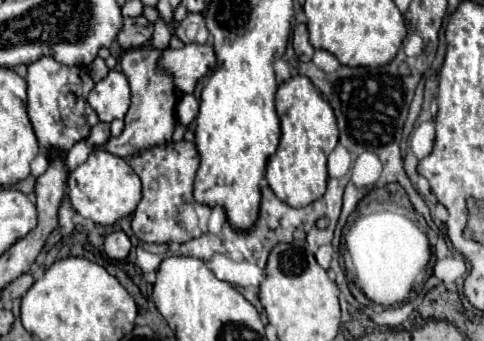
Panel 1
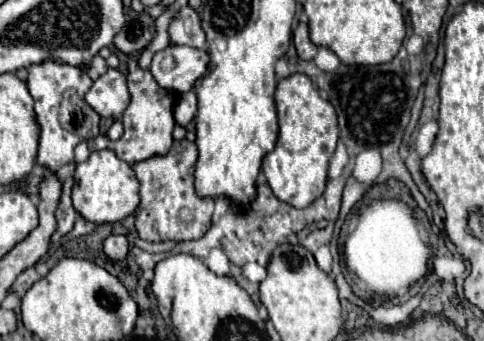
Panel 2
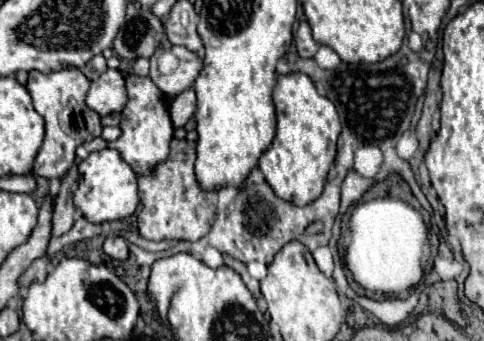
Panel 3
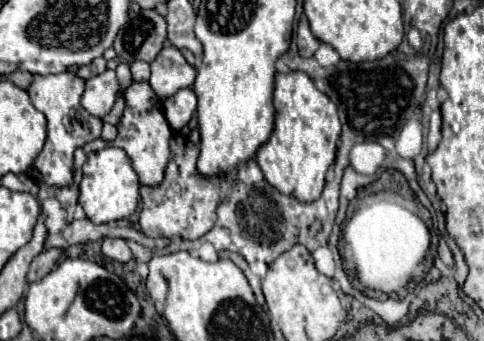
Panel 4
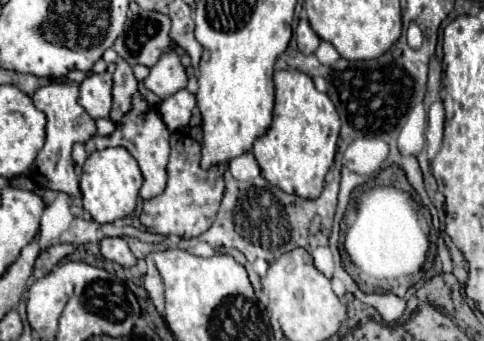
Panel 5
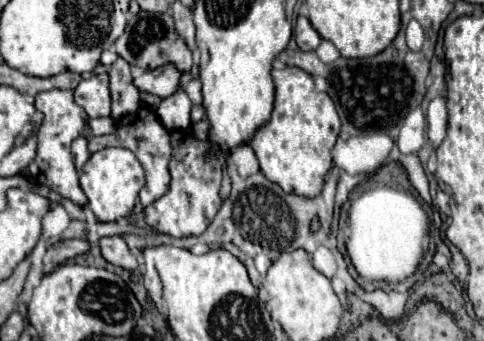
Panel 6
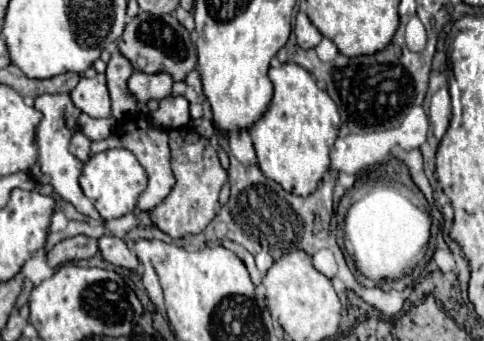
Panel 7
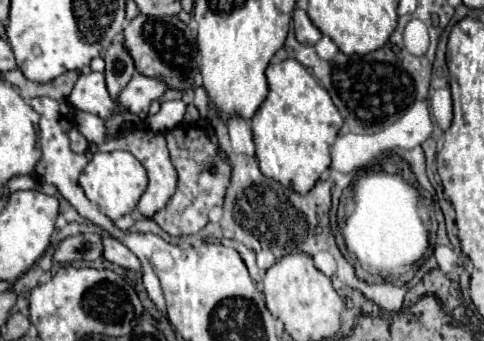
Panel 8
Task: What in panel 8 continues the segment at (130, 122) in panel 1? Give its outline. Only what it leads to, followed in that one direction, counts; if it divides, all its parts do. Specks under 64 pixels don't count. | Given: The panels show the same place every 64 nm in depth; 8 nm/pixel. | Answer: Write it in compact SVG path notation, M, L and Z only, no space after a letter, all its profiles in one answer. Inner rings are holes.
M148 126L126 128L126 130L118 132L112 140L106 140L104 144L98 146L98 152L112 152L112 150L126 150L126 152L130 152L146 168L146 172L148 172L148 188L146 188L146 192L142 194L142 198L138 202L138 210L140 210L142 216L152 218L160 208L166 206L166 202L170 200L170 196L176 190L176 170L174 170L174 166L170 162L170 154L168 154L168 148L166 148L164 134L152 132Z

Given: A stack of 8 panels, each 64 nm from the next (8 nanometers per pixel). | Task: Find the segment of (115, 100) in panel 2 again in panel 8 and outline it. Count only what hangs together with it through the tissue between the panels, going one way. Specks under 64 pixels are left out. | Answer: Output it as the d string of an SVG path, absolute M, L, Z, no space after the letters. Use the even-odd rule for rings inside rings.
M100 72L80 74L68 100L74 108L90 112L100 118L110 118L114 114L114 102L106 90L104 74Z

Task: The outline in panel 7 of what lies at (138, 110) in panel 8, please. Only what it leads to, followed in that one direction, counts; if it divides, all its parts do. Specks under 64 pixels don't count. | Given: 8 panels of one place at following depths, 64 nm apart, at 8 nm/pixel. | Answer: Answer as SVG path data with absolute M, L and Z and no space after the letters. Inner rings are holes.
M136 70L128 80L128 88L138 98L140 104L146 104L150 98L162 100L162 98L170 96L172 84L174 84L174 80L172 80L172 76L168 76L168 72L146 74L146 72Z

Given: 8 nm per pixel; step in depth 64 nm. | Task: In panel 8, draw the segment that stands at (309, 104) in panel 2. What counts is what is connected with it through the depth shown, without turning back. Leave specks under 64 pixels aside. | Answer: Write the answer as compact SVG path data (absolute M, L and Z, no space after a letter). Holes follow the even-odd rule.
M288 58L280 64L270 64L266 78L270 92L250 122L256 144L256 160L264 176L284 184L284 188L292 188L298 194L308 194L320 180L320 174L330 166L330 146L334 144L334 138L342 128L342 116L328 96L326 88L320 86L320 82L316 82L316 78L296 60Z

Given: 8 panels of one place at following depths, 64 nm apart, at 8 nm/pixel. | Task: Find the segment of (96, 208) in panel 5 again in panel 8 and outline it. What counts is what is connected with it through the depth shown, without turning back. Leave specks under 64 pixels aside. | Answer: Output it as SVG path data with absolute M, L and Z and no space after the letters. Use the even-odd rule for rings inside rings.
M114 150L108 154L96 152L88 166L84 168L84 172L80 174L80 186L86 192L88 200L98 204L100 212L104 212L110 220L118 220L120 216L130 214L136 208L140 196L144 194L146 184L148 176L144 166L130 152L124 150Z

